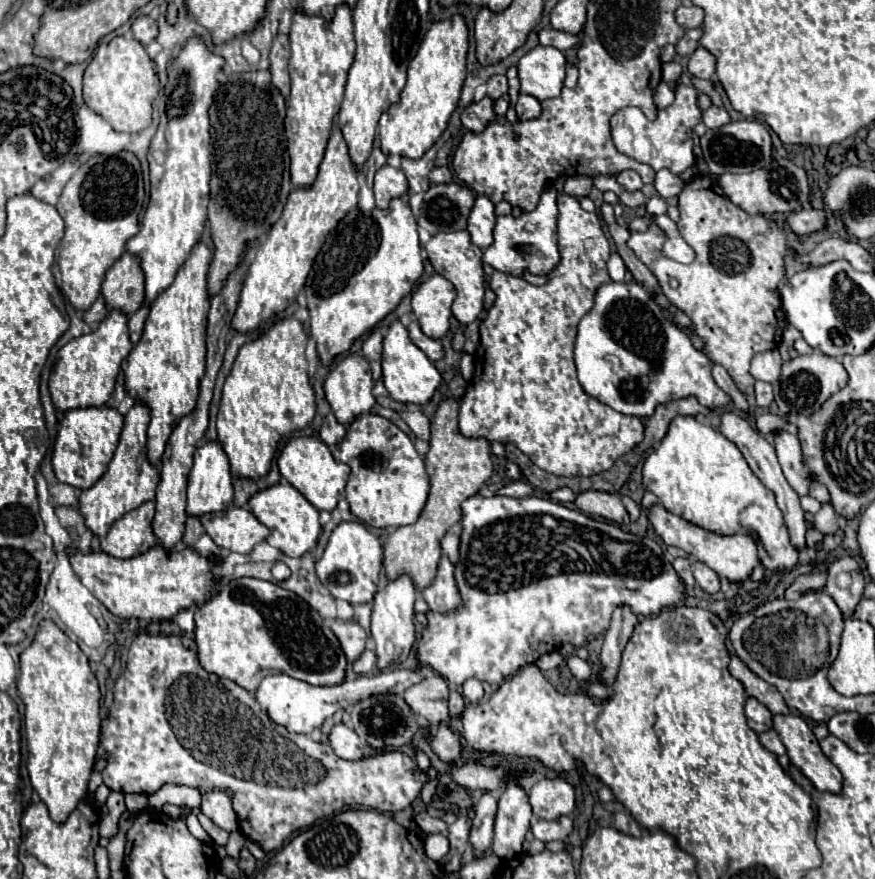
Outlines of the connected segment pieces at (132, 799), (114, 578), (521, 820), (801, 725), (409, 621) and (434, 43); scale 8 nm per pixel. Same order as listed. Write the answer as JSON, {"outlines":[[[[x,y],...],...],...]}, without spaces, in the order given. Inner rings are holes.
{"outlines":[[[[126,794],[126,808],[132,814],[144,810],[146,808],[146,796],[144,794]]],[[[160,542],[152,546],[148,552],[138,554],[134,558],[114,558],[106,552],[70,552],[68,554],[74,574],[78,574],[80,582],[118,618],[130,620],[158,620],[168,622],[180,610],[188,610],[192,606],[200,606],[212,598],[212,588],[216,586],[216,578],[212,568],[218,564],[218,558],[208,558],[198,554],[194,548],[184,548],[180,552],[166,550]]],[[[508,784],[498,800],[498,812],[494,822],[492,852],[502,860],[512,860],[520,856],[524,836],[530,830],[532,810],[528,804],[528,794],[518,784]]],[[[776,714],[774,716],[774,730],[778,732],[782,744],[786,746],[790,762],[796,768],[802,770],[802,774],[816,786],[816,790],[838,792],[842,788],[842,774],[840,774],[840,770],[822,754],[822,750],[818,746],[818,740],[814,738],[814,734],[808,728],[808,724],[804,722],[804,718],[800,718],[796,714]]],[[[400,574],[394,580],[386,580],[384,586],[376,592],[372,604],[372,638],[376,642],[378,670],[386,668],[392,662],[404,662],[408,658],[412,644],[416,640],[414,600],[416,600],[416,586],[408,574]]],[[[454,14],[446,20],[432,22],[416,56],[410,62],[408,80],[400,92],[400,100],[382,114],[378,124],[380,144],[388,156],[398,154],[406,158],[420,158],[440,138],[460,98],[466,78],[466,54],[468,26],[464,16]]]]}

